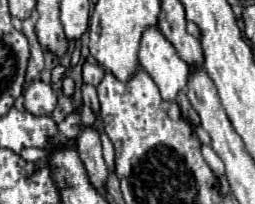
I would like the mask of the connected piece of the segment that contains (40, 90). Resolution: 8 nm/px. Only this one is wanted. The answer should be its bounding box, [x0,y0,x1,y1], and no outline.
[24,81,56,115]

